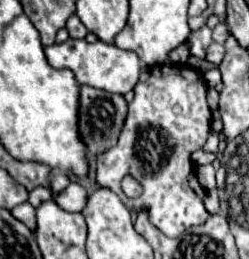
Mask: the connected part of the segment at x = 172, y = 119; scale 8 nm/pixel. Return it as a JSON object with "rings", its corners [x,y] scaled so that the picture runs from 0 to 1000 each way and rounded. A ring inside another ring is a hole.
{"rings":[[[627,251],[627,259],[610,259],[594,313],[554,320],[538,336],[538,382],[514,398],[514,444],[506,444],[498,490],[482,506],[474,552],[394,598],[394,653],[386,653],[394,714],[458,737],[522,815],[538,815],[538,822],[586,815],[602,861],[627,869],[675,915],[715,915],[723,900],[739,900],[739,884],[827,861],[827,846],[851,838],[851,822],[827,815],[827,799],[819,799],[827,737],[787,691],[787,637],[763,606],[779,583],[811,575],[819,552],[835,544],[843,467],[851,467],[851,429],[827,405],[827,320],[819,320],[811,282],[795,282],[747,251]],[[506,676],[530,676],[570,714],[562,761],[522,768],[498,753],[482,707]]]}

